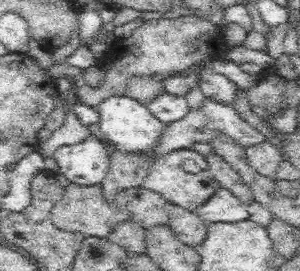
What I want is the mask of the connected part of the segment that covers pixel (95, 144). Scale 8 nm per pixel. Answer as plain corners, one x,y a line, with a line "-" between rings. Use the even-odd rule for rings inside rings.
93,133
82,144
58,148
52,157
56,160
56,173
78,186
90,187
101,185
107,176
110,152

